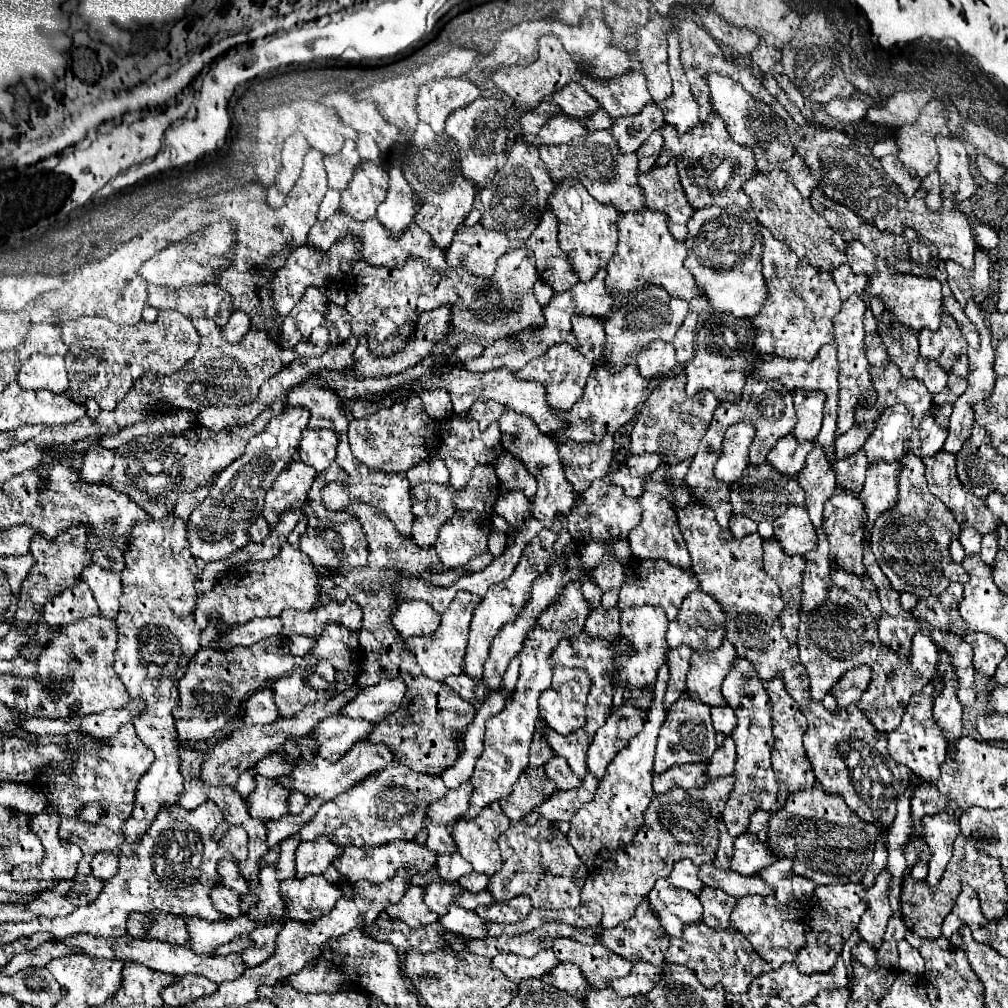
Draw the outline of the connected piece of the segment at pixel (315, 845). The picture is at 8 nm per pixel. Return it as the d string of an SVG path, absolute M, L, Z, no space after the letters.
M318 837L318 841L308 841L298 845L296 849L296 879L306 875L322 875L334 857L338 857L342 849L326 837Z

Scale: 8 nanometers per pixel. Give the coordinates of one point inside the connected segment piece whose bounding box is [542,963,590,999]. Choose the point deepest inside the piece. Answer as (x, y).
(566, 976)

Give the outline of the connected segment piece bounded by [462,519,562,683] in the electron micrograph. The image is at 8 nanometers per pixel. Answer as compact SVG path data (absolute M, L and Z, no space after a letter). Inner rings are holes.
M554 519L552 527L550 529L542 529L522 551L520 555L520 561L514 569L514 573L492 585L486 593L486 597L482 597L480 605L476 607L474 611L474 617L472 617L472 625L470 625L470 639L468 639L468 647L466 647L466 657L464 657L464 667L462 667L462 673L472 677L476 683L482 679L482 665L484 661L488 659L490 655L490 645L492 645L492 639L498 635L498 631L502 629L502 625L514 621L516 617L520 617L520 613L524 611L528 599L530 599L530 589L532 589L532 581L536 577L540 577L542 573L546 573L552 565L552 561L556 559L556 551L554 551L554 543L558 541L558 535L562 531L562 523L560 519Z

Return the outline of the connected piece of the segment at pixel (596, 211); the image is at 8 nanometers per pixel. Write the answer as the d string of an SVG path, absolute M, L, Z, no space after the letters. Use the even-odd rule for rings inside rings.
M566 177L556 185L556 191L550 195L550 209L558 219L558 241L560 247L566 251L570 265L574 267L574 273L578 275L580 281L590 281L600 269L608 265L612 255L616 253L618 245L618 211L612 205L604 205L596 201L586 187L574 179Z

